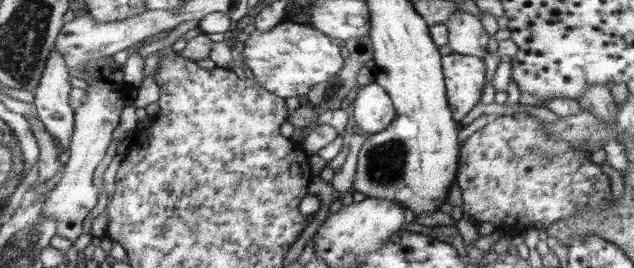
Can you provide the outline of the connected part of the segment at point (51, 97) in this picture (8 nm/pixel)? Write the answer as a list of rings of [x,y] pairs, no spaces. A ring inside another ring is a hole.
[[[52,51],[47,58],[41,79],[34,91],[34,104],[38,111],[37,117],[47,128],[51,135],[54,135],[56,142],[63,150],[68,149],[70,139],[74,130],[74,109],[70,104],[70,93],[74,88],[72,86],[72,78],[69,75],[68,65],[57,51]]]

